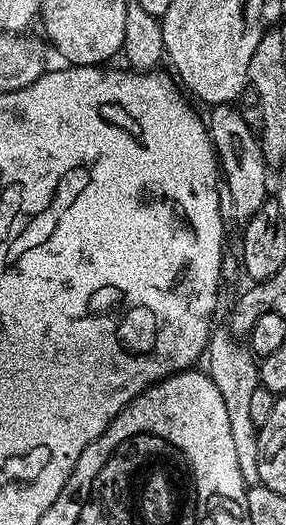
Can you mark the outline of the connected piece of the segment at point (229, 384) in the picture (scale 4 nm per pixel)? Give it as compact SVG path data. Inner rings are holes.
M215 329L209 335L208 349L206 351L206 370L214 380L215 388L222 395L226 413L229 416L230 436L233 437L235 456L238 457L239 471L245 487L256 486L260 483L258 476L258 448L257 423L251 419L251 397L259 386L259 365L255 362L251 351L244 347L227 329Z

